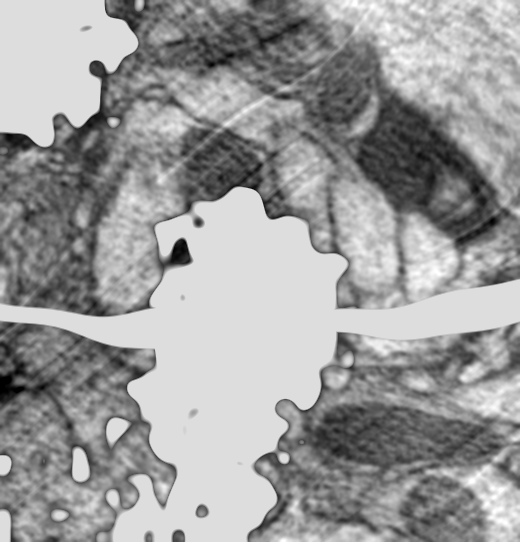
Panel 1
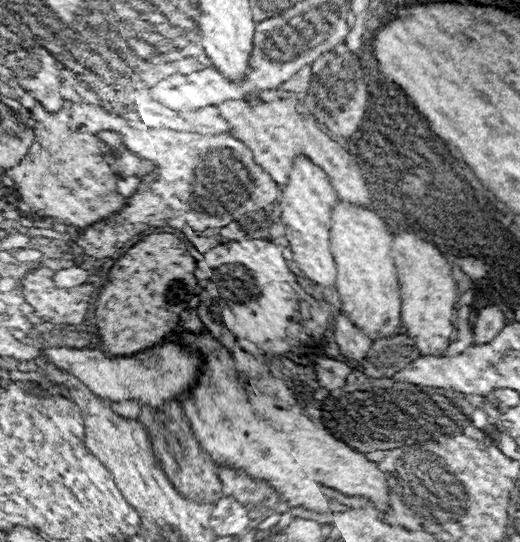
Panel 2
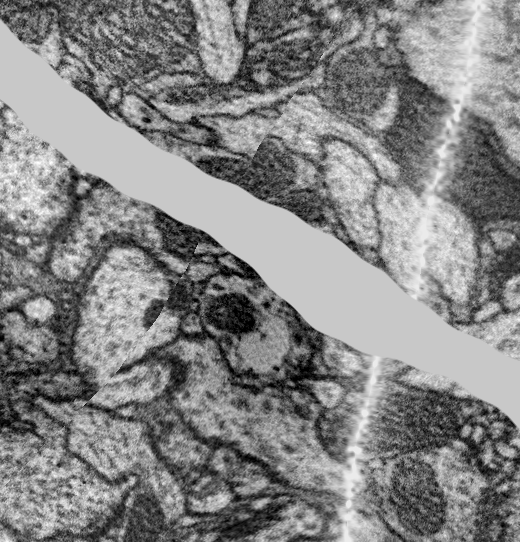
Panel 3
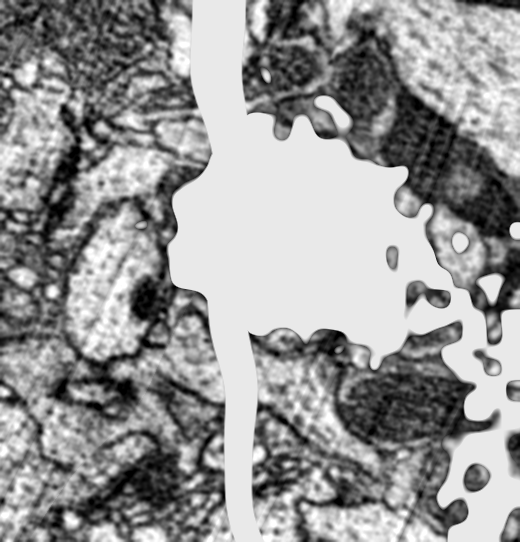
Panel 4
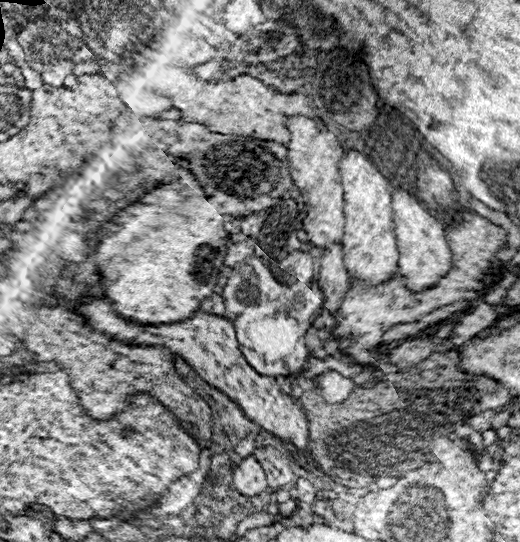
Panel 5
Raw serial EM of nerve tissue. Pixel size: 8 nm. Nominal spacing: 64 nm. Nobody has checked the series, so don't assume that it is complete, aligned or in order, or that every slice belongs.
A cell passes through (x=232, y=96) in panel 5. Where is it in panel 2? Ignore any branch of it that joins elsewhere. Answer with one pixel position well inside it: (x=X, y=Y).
(x=277, y=138)

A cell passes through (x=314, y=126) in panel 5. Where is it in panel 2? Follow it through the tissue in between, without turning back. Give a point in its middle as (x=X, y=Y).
(x=306, y=199)

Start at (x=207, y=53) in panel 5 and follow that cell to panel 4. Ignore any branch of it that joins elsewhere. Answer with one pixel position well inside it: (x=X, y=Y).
(x=147, y=82)

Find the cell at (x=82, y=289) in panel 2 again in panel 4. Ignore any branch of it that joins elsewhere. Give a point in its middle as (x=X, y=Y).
(x=20, y=305)

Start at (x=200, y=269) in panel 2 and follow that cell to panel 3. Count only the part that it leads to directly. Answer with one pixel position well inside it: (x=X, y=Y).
(x=198, y=270)

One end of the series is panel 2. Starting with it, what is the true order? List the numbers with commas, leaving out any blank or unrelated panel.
2, 3, 4, 1, 5

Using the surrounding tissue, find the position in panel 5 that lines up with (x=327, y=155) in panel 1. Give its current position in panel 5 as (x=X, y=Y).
(x=337, y=148)

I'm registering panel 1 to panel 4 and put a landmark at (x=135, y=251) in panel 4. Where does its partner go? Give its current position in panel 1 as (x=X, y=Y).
(x=163, y=210)

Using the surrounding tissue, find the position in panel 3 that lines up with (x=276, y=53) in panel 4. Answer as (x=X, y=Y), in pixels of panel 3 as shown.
(x=261, y=52)

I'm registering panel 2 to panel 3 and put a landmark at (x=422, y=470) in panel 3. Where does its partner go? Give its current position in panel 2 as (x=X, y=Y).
(x=433, y=461)

